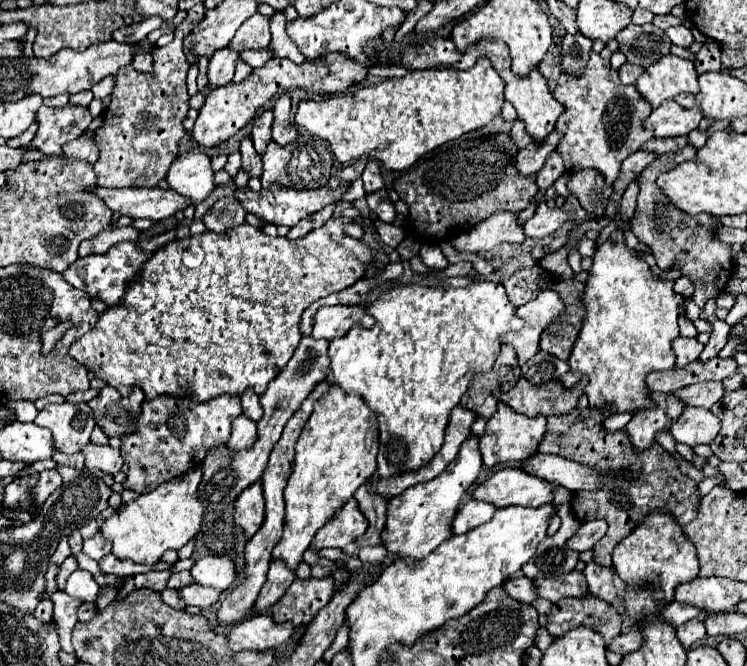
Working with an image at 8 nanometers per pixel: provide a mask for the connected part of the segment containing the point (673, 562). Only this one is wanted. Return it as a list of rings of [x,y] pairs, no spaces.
[[[654,511],[650,513],[626,539],[622,539],[614,549],[614,569],[618,577],[632,587],[648,587],[650,591],[662,591],[664,601],[674,601],[674,589],[680,583],[696,579],[700,563],[696,559],[694,545],[684,537],[682,527],[672,515]]]

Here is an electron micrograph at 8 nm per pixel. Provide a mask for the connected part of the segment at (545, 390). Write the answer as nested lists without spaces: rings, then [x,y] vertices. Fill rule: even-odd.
[[[538,351],[532,359],[528,359],[528,363],[522,365],[522,375],[520,375],[520,381],[516,383],[516,387],[510,389],[508,393],[500,393],[498,401],[510,405],[516,413],[522,413],[522,415],[528,415],[528,417],[536,417],[536,415],[544,415],[544,417],[556,415],[556,417],[560,417],[560,415],[566,415],[572,409],[576,409],[578,399],[584,393],[580,387],[566,389],[562,385],[560,377],[568,371],[570,371],[570,365],[566,361],[560,361],[554,355]]]

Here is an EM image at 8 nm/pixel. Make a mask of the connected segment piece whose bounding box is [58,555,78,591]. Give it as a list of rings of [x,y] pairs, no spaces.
[[[70,555],[64,563],[62,563],[62,567],[60,567],[60,573],[58,573],[58,589],[60,591],[64,591],[64,583],[66,583],[66,579],[68,579],[68,575],[72,573],[72,571],[76,571],[78,569],[78,561],[76,561],[76,557],[74,555]]]

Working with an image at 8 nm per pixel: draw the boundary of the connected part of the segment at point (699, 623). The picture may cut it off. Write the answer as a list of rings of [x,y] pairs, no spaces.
[[[690,619],[688,623],[680,625],[680,627],[676,629],[676,633],[678,633],[680,643],[688,649],[688,647],[692,647],[692,643],[696,643],[696,641],[700,641],[700,639],[706,637],[704,619]]]

